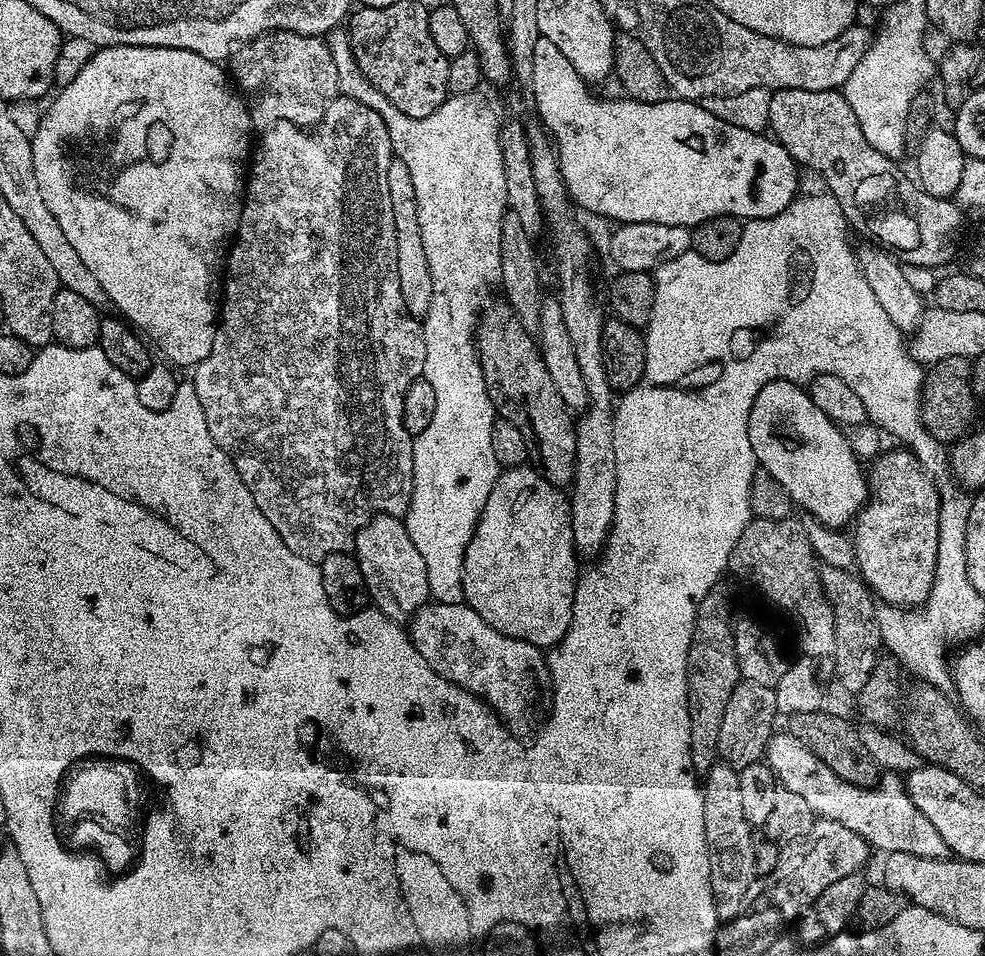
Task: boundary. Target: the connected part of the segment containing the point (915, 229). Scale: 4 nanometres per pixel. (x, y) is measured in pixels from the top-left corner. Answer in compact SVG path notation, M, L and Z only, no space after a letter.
M775 89L770 98L768 128L771 135L786 151L792 155L797 165L817 172L824 179L827 191L840 204L844 219L865 236L865 241L892 253L901 265L913 264L916 268L940 268L952 260L956 252L956 239L960 236L960 227L964 224L961 205L951 199L943 200L921 192L919 183L899 168L893 157L882 154L866 142L850 102L846 102L843 91L833 90L782 90Z

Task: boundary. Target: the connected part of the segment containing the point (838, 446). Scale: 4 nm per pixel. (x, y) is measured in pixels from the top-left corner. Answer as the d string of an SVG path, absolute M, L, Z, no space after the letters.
M771 380L762 386L748 419L757 465L785 488L793 505L801 504L809 517L837 530L853 523L870 491L865 469L860 469L861 461L852 452L849 437L840 432L836 423L814 406L807 391L790 380Z

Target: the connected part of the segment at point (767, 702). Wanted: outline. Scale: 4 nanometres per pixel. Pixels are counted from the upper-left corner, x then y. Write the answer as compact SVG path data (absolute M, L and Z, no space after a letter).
M741 679L734 694L730 694L730 702L726 702L726 714L722 714L722 730L718 730L719 759L737 770L761 763L768 751L768 742L774 735L772 727L776 724L776 716L778 717L776 689L770 686L758 686L758 682Z

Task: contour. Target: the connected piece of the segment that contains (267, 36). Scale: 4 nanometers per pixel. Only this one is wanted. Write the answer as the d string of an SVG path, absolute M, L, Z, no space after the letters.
M265 32L255 40L241 43L231 57L231 64L231 75L239 91L250 101L257 121L285 120L291 124L310 126L319 120L328 101L336 99L338 95L338 74L334 71L334 60L330 58L327 43L319 36Z

